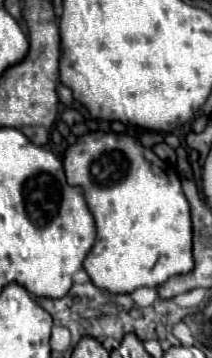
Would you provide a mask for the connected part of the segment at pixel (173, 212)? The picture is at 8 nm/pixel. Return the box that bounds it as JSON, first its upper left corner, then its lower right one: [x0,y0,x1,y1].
[64,132,194,294]

